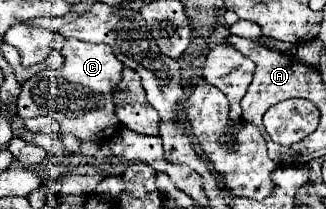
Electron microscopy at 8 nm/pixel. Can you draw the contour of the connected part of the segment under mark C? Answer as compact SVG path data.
M65 40L61 50L65 62L59 70L35 74L21 86L17 114L27 120L33 116L53 116L61 124L63 134L73 134L79 140L105 142L119 130L111 90L119 84L123 64L115 58L109 44L91 44L81 40Z

